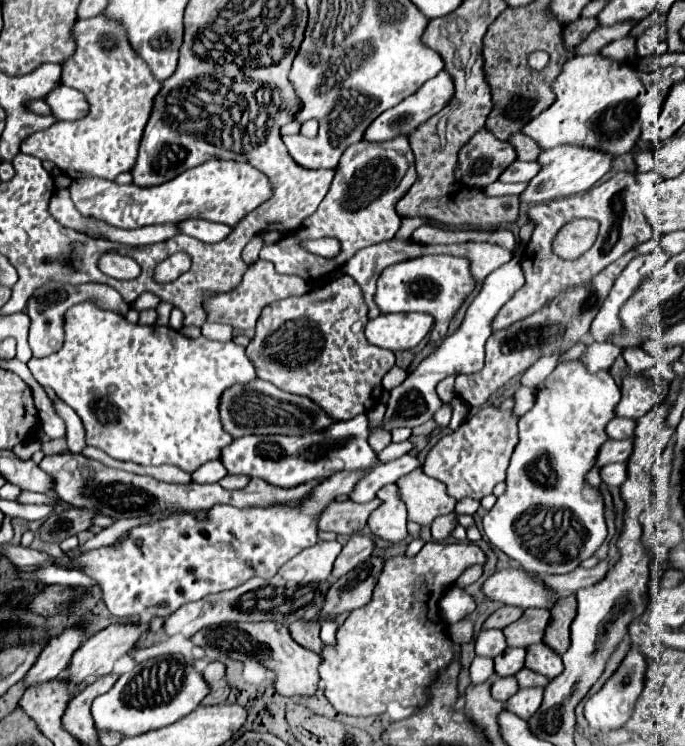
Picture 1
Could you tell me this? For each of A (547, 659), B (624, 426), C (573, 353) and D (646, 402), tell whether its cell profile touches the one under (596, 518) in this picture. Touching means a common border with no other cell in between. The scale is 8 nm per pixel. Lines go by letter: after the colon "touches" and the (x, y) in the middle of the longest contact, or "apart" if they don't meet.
A: apart
B: touches (606, 426)
C: touches (568, 361)
D: touches (618, 402)

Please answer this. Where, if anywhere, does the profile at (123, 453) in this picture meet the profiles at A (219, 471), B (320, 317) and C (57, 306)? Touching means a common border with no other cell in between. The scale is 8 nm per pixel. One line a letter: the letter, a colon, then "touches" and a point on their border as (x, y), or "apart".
A: touches (204, 463)
B: touches (251, 362)
C: touches (64, 322)

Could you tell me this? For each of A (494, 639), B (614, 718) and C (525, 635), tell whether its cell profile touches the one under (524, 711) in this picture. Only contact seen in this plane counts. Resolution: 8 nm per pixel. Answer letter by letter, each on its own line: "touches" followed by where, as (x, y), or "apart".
A: apart
B: apart
C: apart

